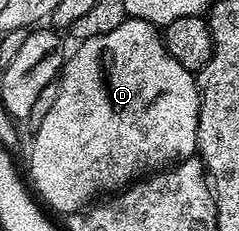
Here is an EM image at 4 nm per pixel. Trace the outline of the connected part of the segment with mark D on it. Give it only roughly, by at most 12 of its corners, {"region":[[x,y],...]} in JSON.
{"region":[[126,16],[68,54],[28,180],[62,215],[197,153],[194,70]]}

